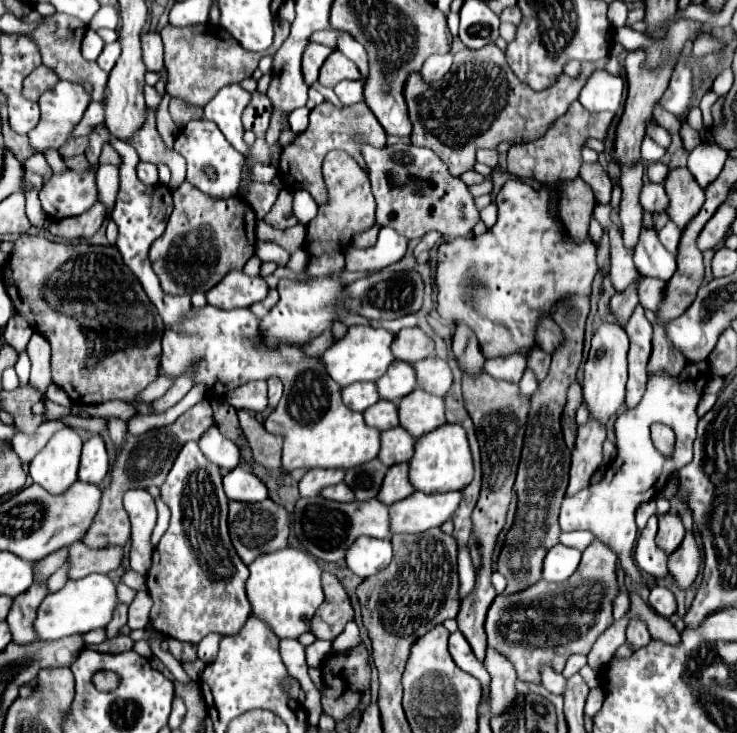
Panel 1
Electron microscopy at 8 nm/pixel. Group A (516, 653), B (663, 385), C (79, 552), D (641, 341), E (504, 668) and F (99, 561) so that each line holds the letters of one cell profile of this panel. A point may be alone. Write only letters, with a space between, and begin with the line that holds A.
A
B
C F
D
E

